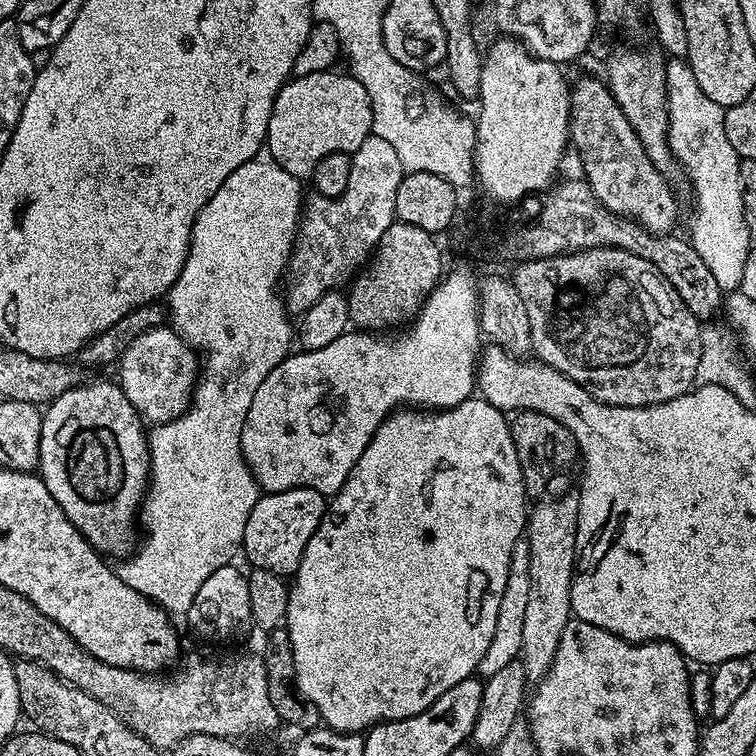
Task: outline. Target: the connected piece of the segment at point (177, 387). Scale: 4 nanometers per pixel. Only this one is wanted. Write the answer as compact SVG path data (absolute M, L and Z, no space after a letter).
M161 326L146 330L146 334L138 334L138 338L126 346L126 354L120 356L119 368L118 383L121 390L149 425L177 420L192 403L192 394L198 383L198 356L171 326Z

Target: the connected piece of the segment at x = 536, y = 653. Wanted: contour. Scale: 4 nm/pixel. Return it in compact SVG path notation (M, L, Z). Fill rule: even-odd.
M579 495L564 496L561 500L548 500L544 498L540 504L528 513L526 525L526 539L528 553L530 554L530 602L526 602L526 618L522 621L522 646L520 656L524 665L524 673L529 681L539 682L550 670L554 662L554 654L558 654L558 638L562 638L562 630L566 630L568 621L573 619L572 599L572 574L576 570L576 535L578 534L578 506Z

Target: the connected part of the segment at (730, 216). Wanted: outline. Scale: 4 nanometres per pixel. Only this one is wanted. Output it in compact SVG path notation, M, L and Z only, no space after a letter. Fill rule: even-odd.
M669 59L666 64L668 82L668 145L673 161L684 167L692 183L696 213L692 216L690 243L698 250L698 258L706 262L721 290L736 290L748 268L748 251L754 244L744 217L744 183L740 173L741 158L726 138L724 109L698 86L694 70L687 59Z

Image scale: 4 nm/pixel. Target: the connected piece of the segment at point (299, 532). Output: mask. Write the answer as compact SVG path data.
M291 488L261 495L254 510L250 510L250 518L246 518L242 552L248 555L249 565L291 577L298 570L306 542L310 542L314 530L318 530L325 507L325 496L313 488Z

